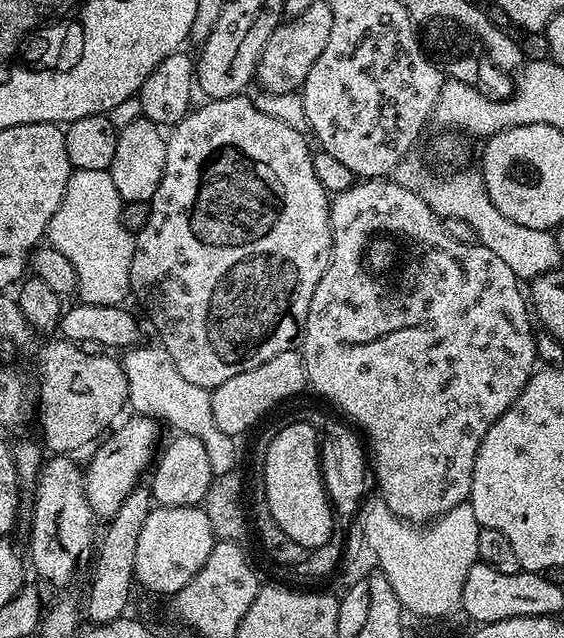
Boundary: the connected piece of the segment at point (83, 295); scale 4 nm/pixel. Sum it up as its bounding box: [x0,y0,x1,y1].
[47,169,136,306]

